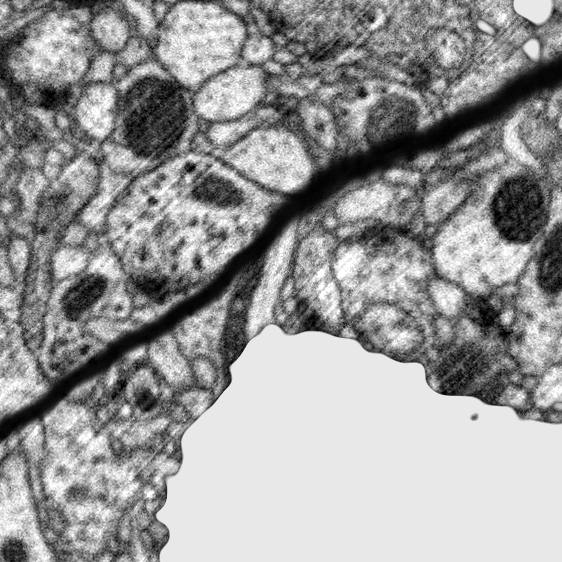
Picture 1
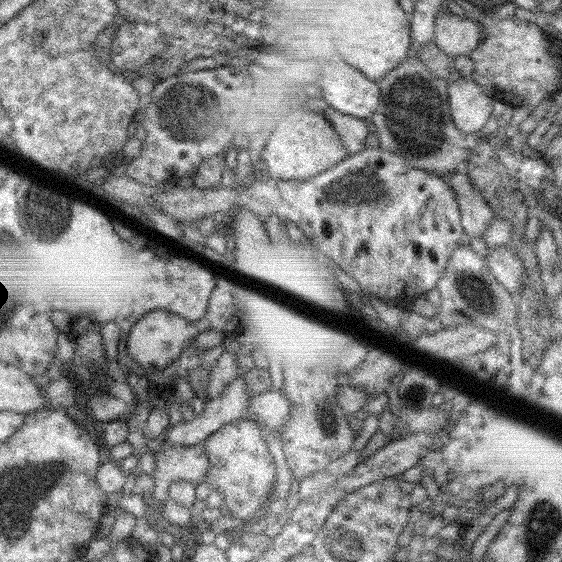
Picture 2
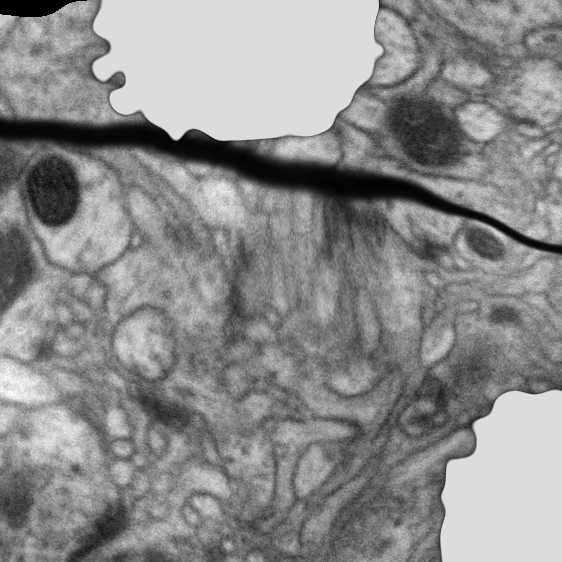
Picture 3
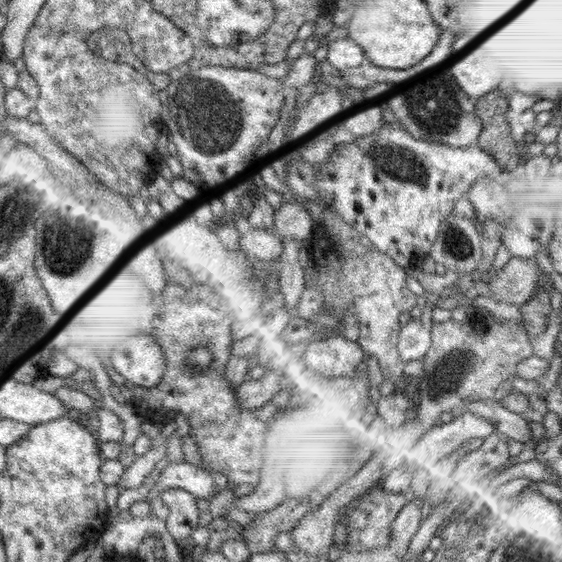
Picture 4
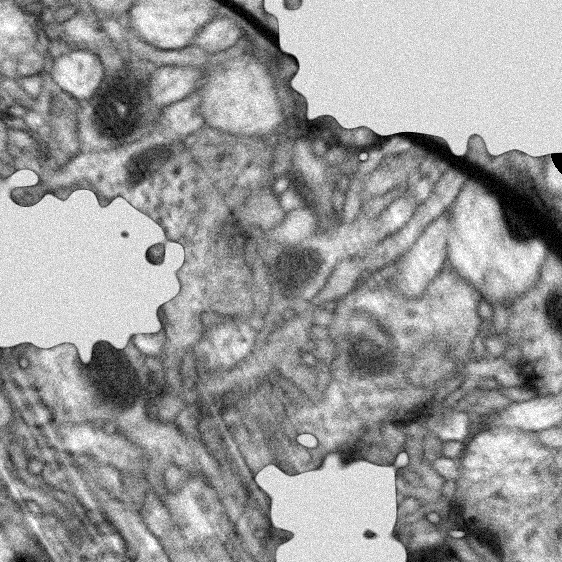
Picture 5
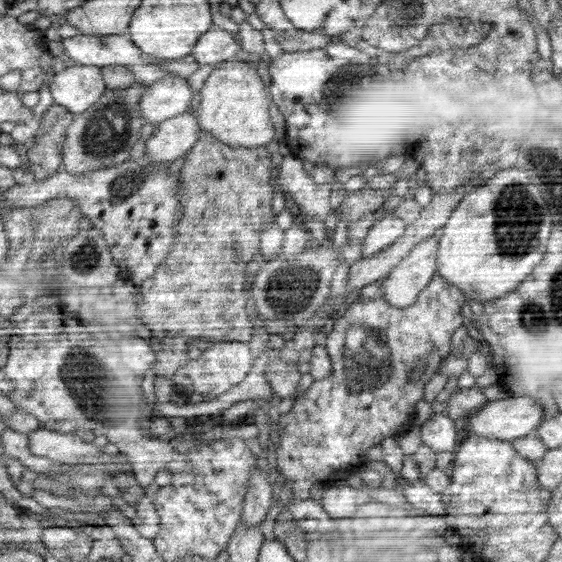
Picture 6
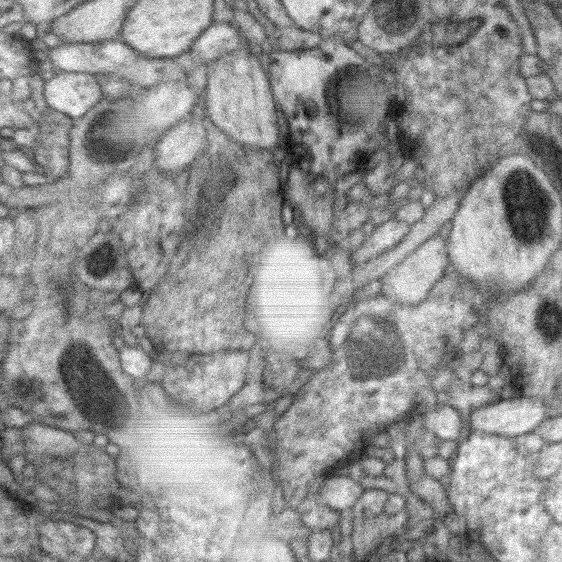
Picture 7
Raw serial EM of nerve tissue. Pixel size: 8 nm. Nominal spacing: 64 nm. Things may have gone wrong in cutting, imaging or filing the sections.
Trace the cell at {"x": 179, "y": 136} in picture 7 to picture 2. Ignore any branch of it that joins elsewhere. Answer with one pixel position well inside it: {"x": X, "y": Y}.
{"x": 352, "y": 132}

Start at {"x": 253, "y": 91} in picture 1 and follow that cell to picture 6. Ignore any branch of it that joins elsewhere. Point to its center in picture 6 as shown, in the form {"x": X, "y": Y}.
{"x": 170, "y": 97}

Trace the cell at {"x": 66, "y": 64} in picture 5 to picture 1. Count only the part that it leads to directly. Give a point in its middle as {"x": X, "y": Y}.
{"x": 97, "y": 111}

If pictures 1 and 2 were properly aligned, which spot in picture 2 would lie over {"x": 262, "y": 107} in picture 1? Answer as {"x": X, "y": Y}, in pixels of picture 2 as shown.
{"x": 310, "y": 96}

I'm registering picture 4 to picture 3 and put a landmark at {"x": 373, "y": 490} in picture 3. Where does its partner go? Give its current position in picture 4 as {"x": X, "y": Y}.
{"x": 375, "y": 485}

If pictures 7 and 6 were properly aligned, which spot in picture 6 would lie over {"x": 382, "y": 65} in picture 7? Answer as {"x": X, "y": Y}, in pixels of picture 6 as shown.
{"x": 387, "y": 64}

